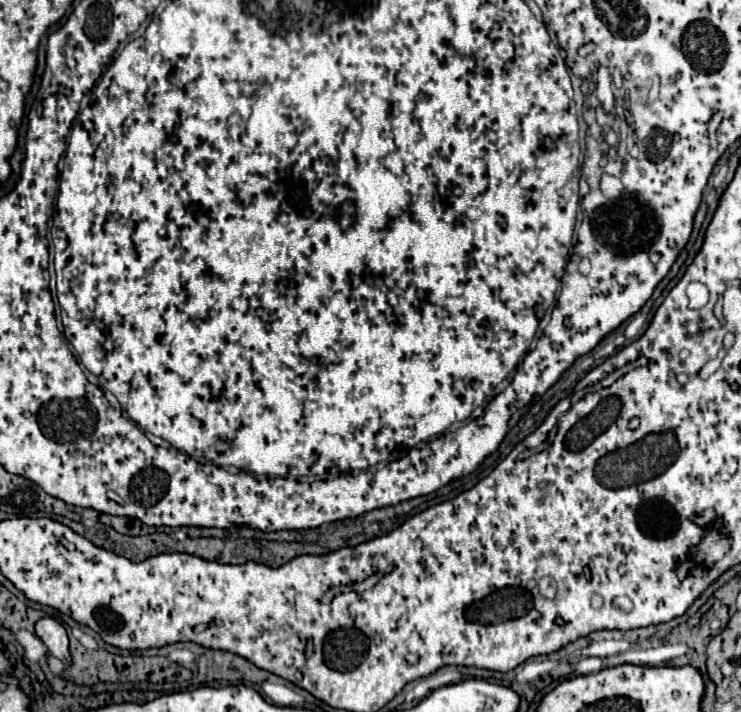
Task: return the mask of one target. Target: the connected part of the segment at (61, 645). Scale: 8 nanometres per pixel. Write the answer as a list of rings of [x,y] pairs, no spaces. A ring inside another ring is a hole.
[[[40,618],[36,622],[36,636],[46,644],[48,652],[62,660],[64,664],[70,662],[70,652],[68,652],[68,636],[66,630],[60,622],[56,622],[54,618]]]

